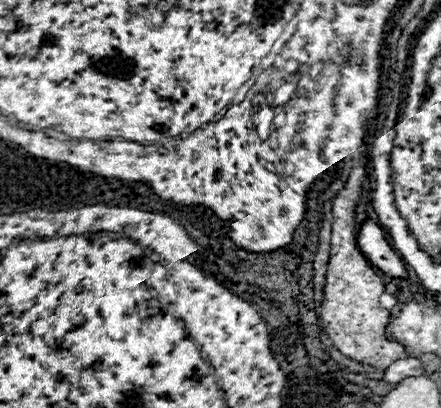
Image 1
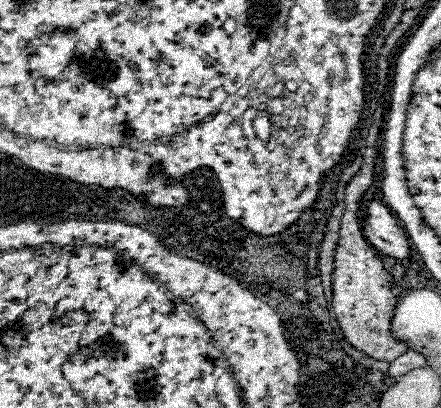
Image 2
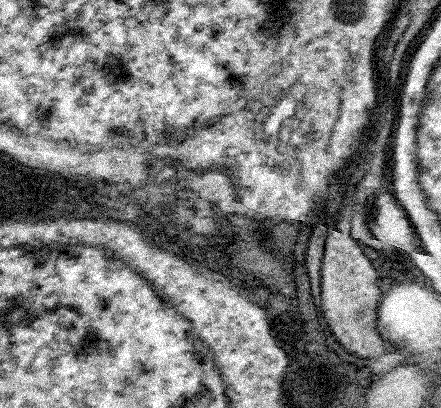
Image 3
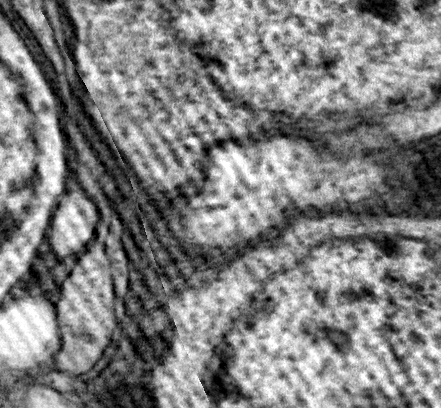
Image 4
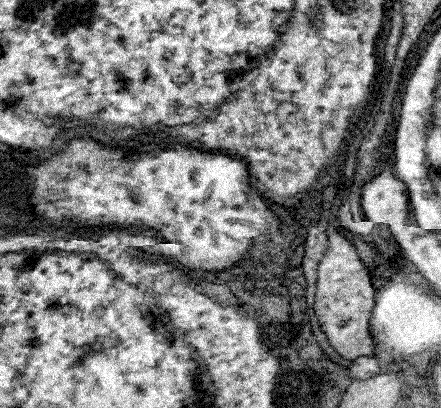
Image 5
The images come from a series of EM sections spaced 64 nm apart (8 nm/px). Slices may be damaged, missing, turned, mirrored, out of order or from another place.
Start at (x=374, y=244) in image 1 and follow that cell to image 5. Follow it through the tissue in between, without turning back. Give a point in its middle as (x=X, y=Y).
(x=383, y=201)

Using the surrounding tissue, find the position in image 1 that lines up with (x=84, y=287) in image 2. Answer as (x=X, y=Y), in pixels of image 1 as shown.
(x=94, y=282)

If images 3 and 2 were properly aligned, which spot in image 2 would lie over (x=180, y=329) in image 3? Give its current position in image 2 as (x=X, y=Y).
(x=192, y=332)

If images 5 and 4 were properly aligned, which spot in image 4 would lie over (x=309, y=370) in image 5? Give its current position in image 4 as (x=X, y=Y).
(x=121, y=384)

